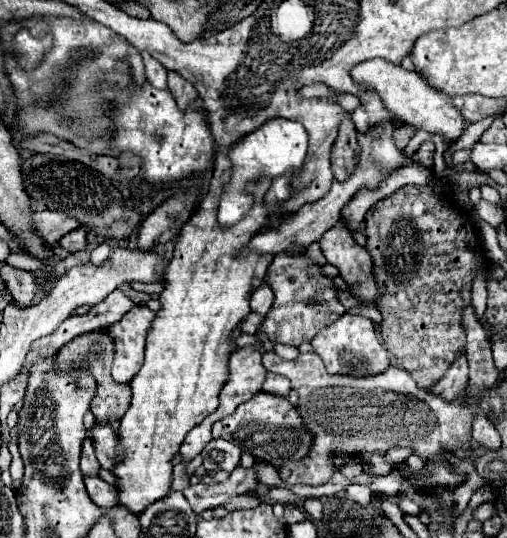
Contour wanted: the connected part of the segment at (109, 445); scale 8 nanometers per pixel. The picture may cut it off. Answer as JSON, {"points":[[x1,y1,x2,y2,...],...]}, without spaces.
{"points":[[94,426,92,430,92,440,96,446,96,456,98,462,104,470,112,470,116,466,116,462,122,458,118,452,118,436,114,434,114,430,110,426]]}

